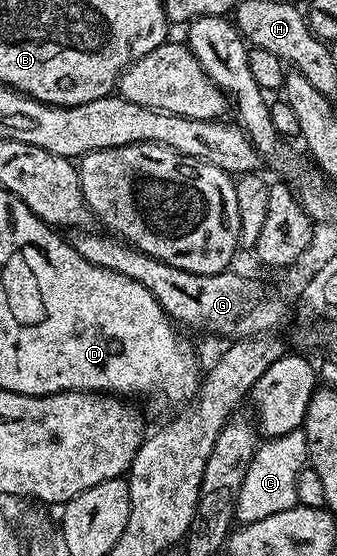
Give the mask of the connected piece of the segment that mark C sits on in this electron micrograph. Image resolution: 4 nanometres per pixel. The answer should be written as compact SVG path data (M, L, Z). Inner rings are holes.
M302 428L288 432L284 436L266 438L254 451L248 470L244 472L244 482L238 492L236 518L239 523L264 520L275 512L284 512L298 505L296 480L298 474L307 469L308 457L305 432Z

